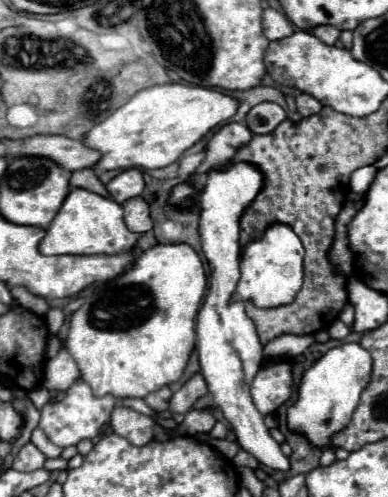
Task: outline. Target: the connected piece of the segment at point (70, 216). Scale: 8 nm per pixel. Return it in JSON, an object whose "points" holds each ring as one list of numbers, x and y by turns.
{"points":[[72,189,62,209,50,223,46,237,40,241,42,255,118,255,130,251,142,233,132,233,124,223,124,211,108,197,96,195,86,189]]}

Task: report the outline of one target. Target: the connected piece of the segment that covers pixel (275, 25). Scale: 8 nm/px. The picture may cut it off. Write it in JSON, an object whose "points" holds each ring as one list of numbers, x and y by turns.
{"points":[[268,7,262,15,262,27,264,27,264,35,272,41,272,39,282,39,286,35,294,33,294,27,290,23,290,19,282,13,276,11,272,7]]}

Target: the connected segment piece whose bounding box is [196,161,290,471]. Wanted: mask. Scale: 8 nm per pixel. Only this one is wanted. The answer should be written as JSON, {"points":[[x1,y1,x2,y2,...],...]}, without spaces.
{"points":[[238,161,228,163,226,169,210,169,206,173,206,185,200,191,200,221,198,231,202,239,202,251,210,265,210,289,206,301,198,313,196,351,200,355,202,377,206,379,208,391,214,397,216,407,224,413,226,421,232,425,238,445,254,455,264,467,274,471,288,471,290,461,280,451,280,445,272,439,264,417,252,403,250,383,262,367,264,347,254,331,254,323,244,311,244,303,232,303,230,295,238,283,238,257,240,257,240,217,256,199,264,187,264,175,254,163]]}

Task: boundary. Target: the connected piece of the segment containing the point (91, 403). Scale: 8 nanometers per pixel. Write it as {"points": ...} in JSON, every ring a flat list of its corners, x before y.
{"points":[[76,379,68,389,66,395,58,403,46,403,42,407,42,419,40,419,40,429,46,433,46,437,58,445,58,447,68,447,76,445,82,439,94,439,104,433,104,429,110,423,110,413,116,407,116,397,94,397,92,389,86,381]]}

